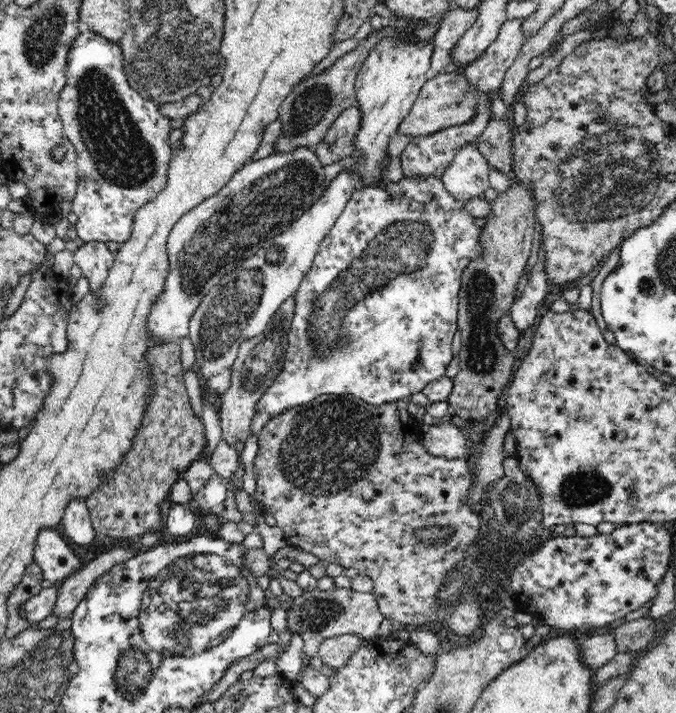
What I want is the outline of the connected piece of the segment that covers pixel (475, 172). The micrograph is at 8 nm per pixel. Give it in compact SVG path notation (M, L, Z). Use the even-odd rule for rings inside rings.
M475 140L462 146L447 169L441 177L442 183L458 200L466 202L490 188L492 168L478 150Z

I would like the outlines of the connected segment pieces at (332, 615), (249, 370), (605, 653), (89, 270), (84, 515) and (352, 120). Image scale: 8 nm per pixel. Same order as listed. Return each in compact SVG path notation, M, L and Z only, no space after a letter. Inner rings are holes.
M335 586L332 590L316 588L304 591L300 596L292 598L289 607L286 608L286 620L286 630L302 637L304 656L310 660L317 656L321 642L327 638L352 633L364 639L375 637L383 616L372 593Z
M294 296L286 299L276 314L269 322L268 330L244 341L239 348L237 359L232 365L232 386L226 394L220 409L221 439L229 446L235 447L240 440L245 441L249 437L250 425L255 416L255 405L260 396L272 385L276 376L282 371L285 352L288 346L287 332L290 330L292 314L294 314Z
M615 629L592 635L581 641L582 659L590 668L600 668L608 664L620 652L615 639Z
M92 241L79 246L73 257L83 275L88 278L91 292L98 292L114 262L114 252L108 249L107 243Z
M80 499L70 501L70 506L66 508L62 528L64 534L70 539L72 544L80 548L88 548L98 536L91 524L90 514L86 502Z
M350 107L342 111L329 126L324 138L318 140L313 151L324 165L332 164L354 154L354 134L360 124L360 109Z

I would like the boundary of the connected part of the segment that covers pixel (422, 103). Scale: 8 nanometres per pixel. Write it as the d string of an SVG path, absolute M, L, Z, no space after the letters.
M462 72L432 74L422 86L410 112L399 124L397 132L418 137L438 132L438 129L448 128L450 125L466 124L477 114L478 105L479 92Z

